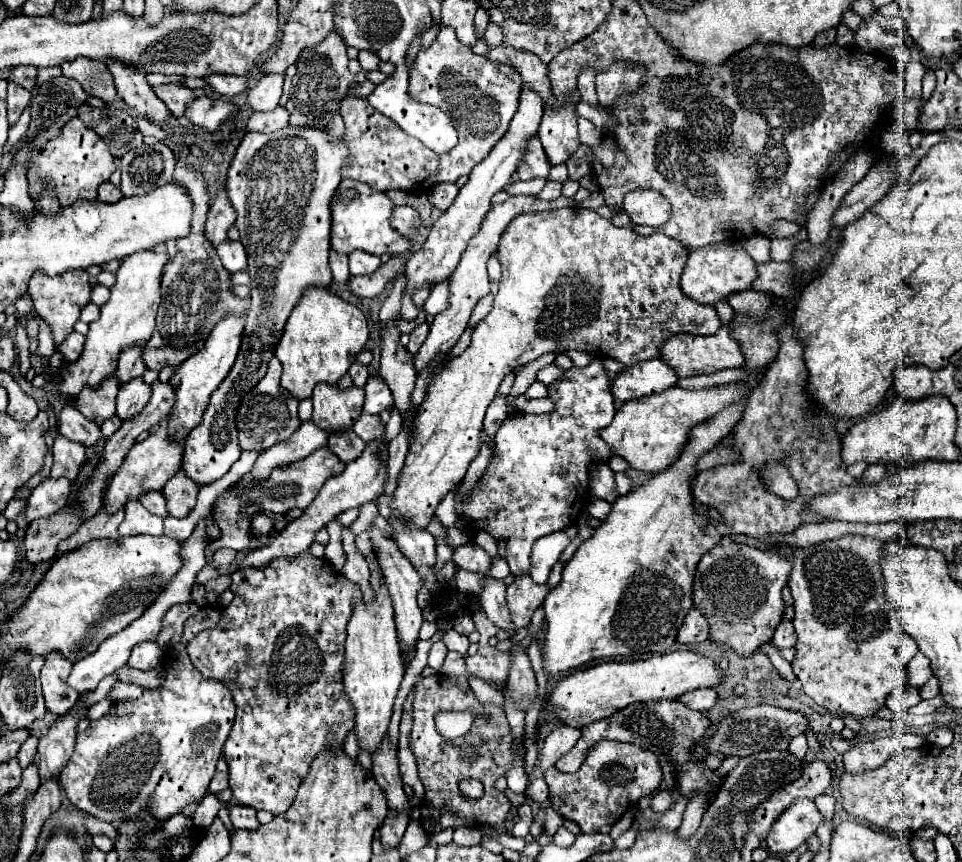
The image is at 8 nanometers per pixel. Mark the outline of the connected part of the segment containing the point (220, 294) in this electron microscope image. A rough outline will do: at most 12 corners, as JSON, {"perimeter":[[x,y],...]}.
{"perimeter":[[177,161],[195,203],[191,235],[163,271],[143,359],[181,365],[225,313],[243,313],[203,229],[205,179]]}

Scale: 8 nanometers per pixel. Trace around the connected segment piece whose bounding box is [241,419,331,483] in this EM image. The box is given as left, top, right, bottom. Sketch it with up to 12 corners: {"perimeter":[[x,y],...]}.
{"perimeter":[[311,419],[283,443],[261,451],[241,481],[261,481],[277,465],[325,447],[331,431]]}

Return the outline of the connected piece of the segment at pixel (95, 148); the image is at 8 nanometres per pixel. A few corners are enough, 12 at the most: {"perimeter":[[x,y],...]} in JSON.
{"perimeter":[[71,119],[43,151],[23,147],[31,199],[53,181],[63,207],[95,201],[117,169],[95,131]]}

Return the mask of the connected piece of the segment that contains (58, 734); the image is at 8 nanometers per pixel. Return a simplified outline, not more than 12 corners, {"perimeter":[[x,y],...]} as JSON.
{"perimeter":[[89,707],[57,717],[39,741],[41,781],[73,755],[77,723]]}

